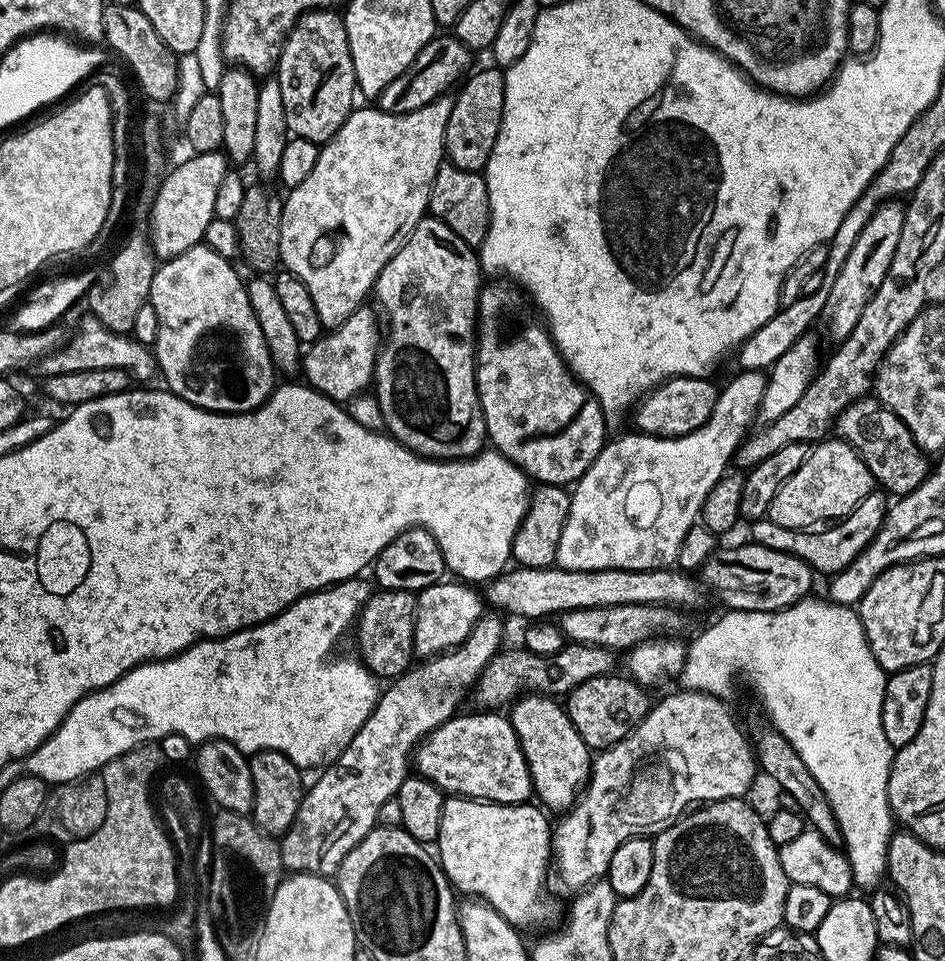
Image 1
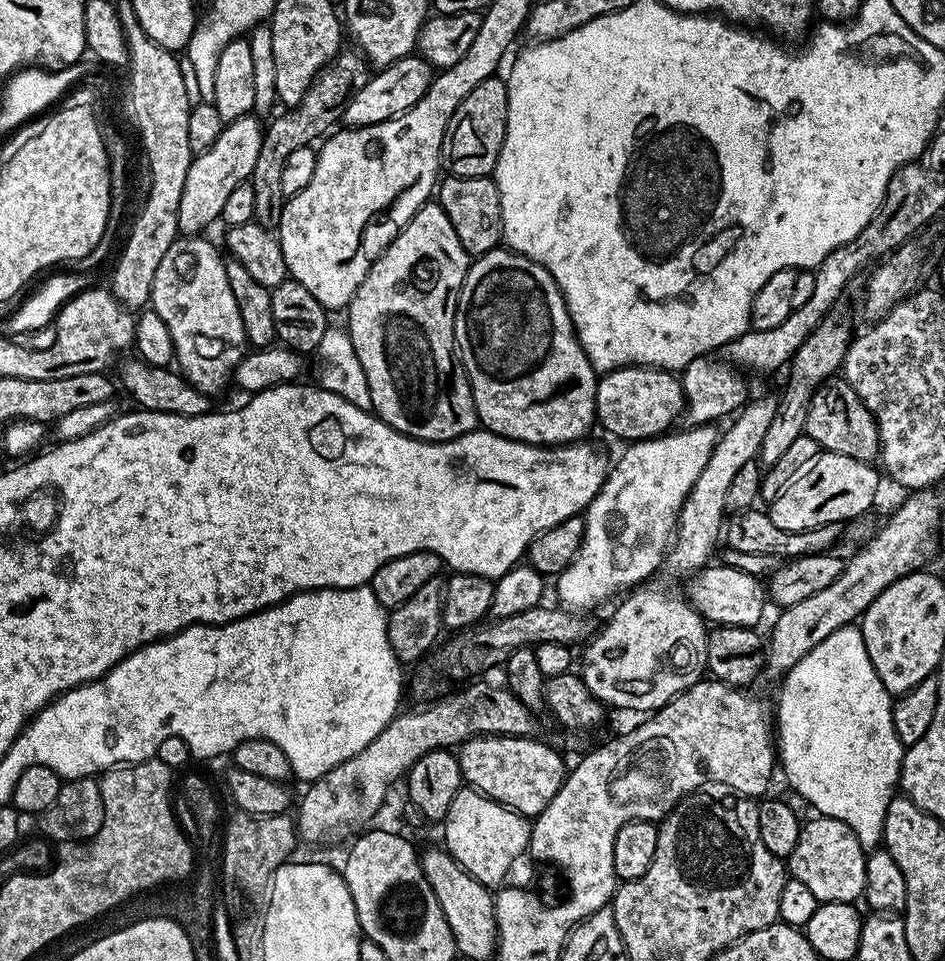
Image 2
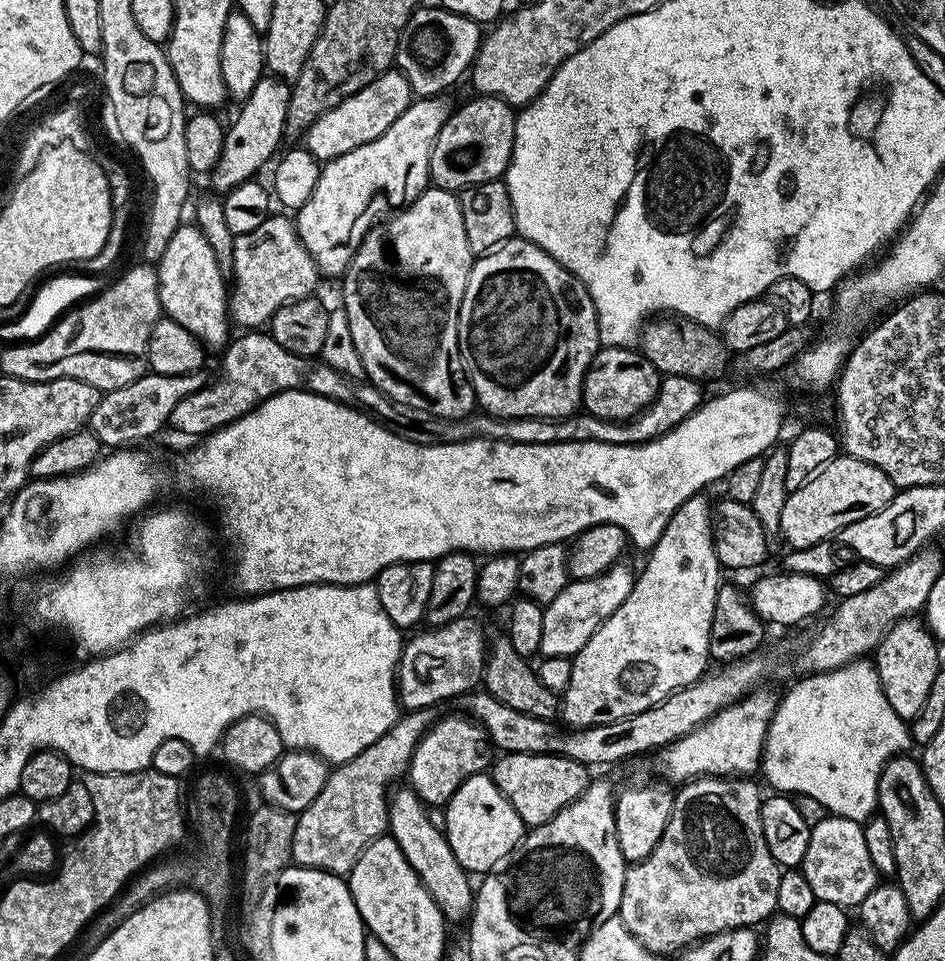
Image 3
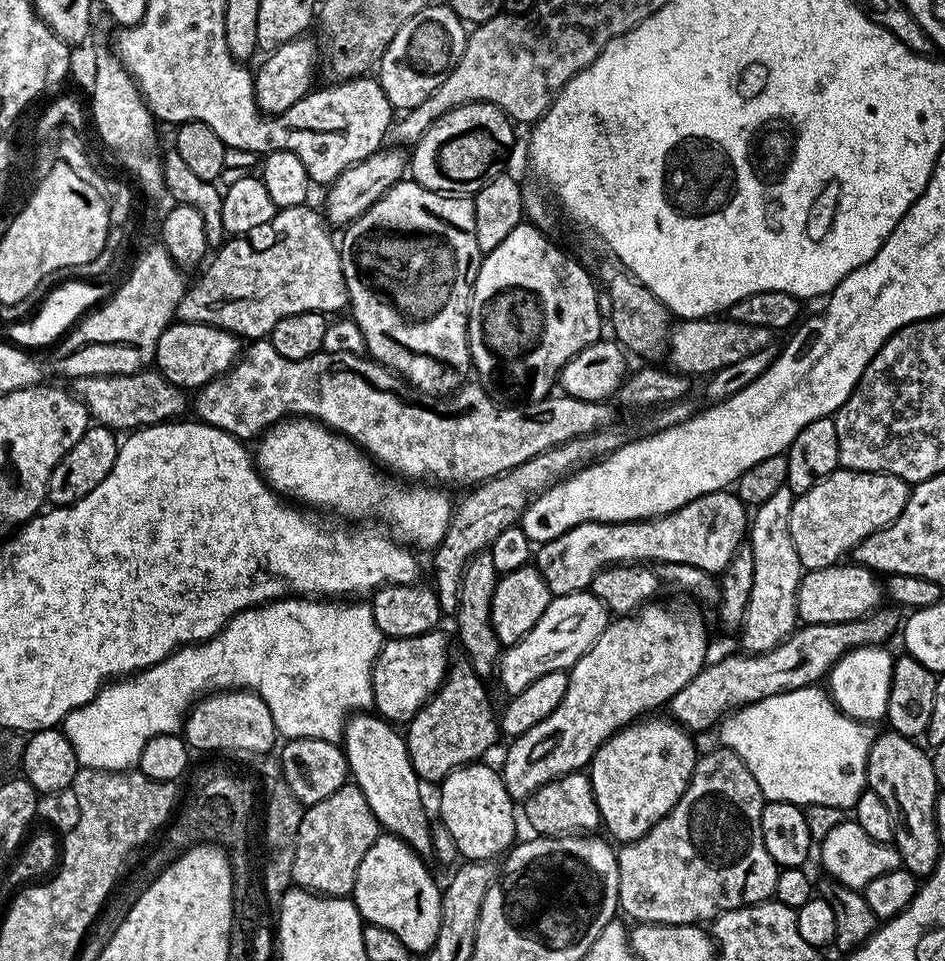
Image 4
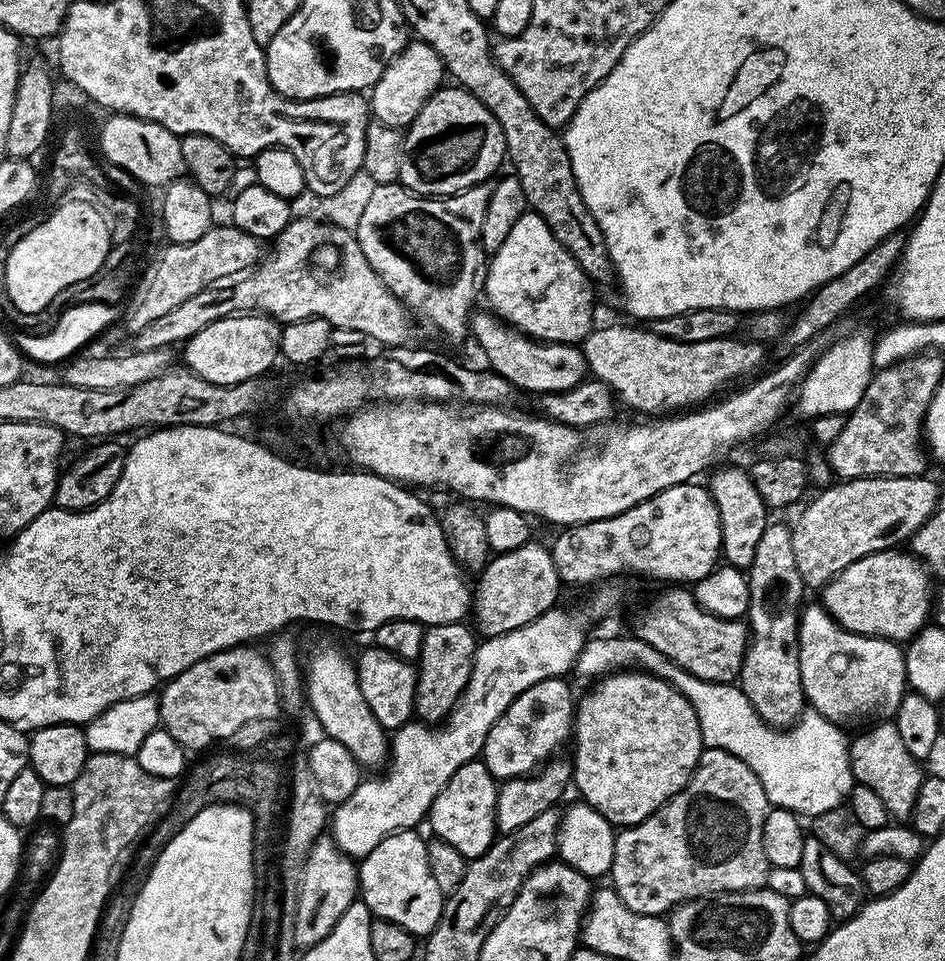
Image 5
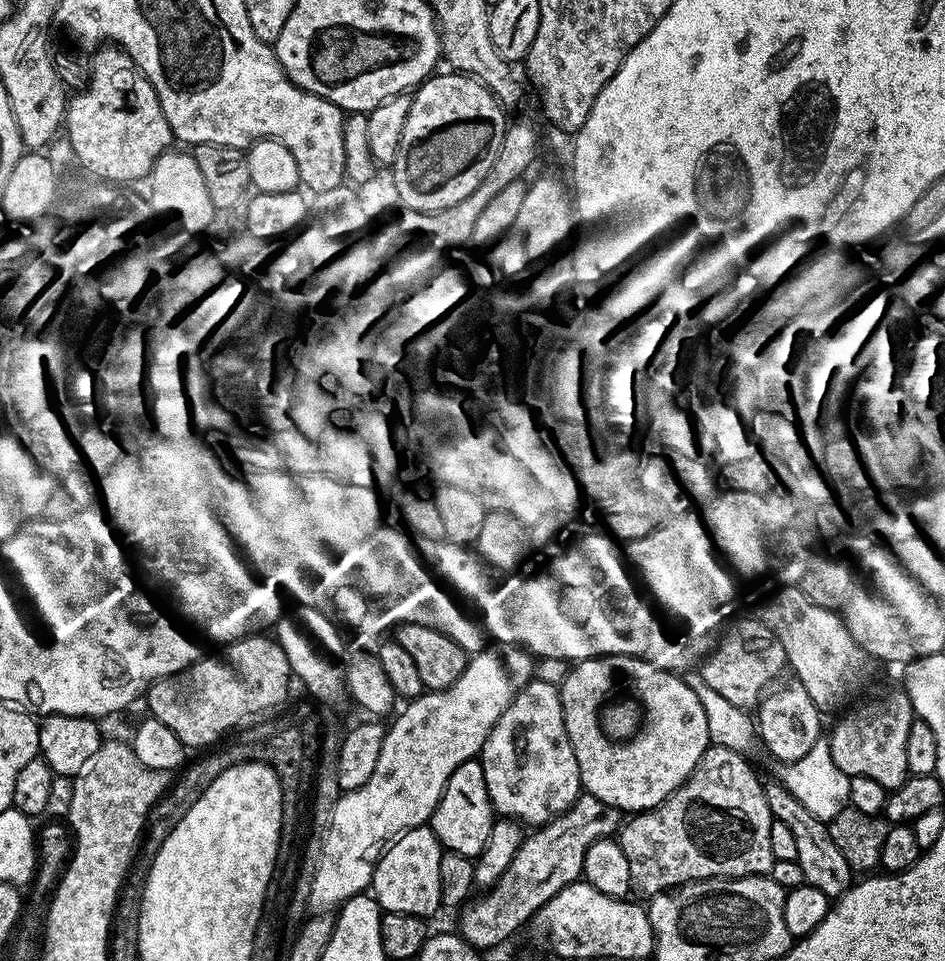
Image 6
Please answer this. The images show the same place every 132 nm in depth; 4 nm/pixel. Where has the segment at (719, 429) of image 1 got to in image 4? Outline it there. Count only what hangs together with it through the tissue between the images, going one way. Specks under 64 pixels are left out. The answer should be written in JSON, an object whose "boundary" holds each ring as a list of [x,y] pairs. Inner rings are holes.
{"boundary":[[[590,590],[553,596],[550,606],[546,606],[546,614],[534,622],[534,630],[530,630],[530,634],[517,644],[503,649],[498,660],[501,686],[508,691],[509,697],[513,697],[526,690],[534,678],[542,678],[542,674],[567,672],[582,654],[586,654],[586,650],[590,650],[590,646],[594,646],[609,623],[608,608]]]}

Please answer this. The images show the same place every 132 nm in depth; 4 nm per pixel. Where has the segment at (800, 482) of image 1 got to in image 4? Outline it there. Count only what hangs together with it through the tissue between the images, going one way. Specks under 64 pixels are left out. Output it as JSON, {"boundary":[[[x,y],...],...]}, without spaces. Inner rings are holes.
{"boundary":[[[840,468],[835,472],[831,472],[826,478],[819,480],[817,484],[813,484],[810,490],[799,493],[799,495],[796,496],[794,506],[790,510],[790,538],[794,538],[794,550],[798,550],[801,569],[811,570],[814,568],[825,568],[826,566],[837,563],[841,558],[847,557],[852,549],[855,548],[857,544],[861,544],[870,534],[882,530],[890,522],[894,522],[894,518],[898,518],[902,507],[902,492],[900,496],[900,488],[903,489],[904,487],[905,482],[902,478],[888,476],[885,472],[854,472],[850,468]]]}

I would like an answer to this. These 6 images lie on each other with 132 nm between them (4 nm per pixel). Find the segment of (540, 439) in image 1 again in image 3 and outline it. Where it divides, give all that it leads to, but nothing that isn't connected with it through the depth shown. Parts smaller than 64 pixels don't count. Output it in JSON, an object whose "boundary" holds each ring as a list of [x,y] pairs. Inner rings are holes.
{"boundary":[[[523,238],[510,239],[500,247],[483,253],[473,263],[466,282],[466,294],[462,298],[462,306],[458,314],[458,346],[460,347],[460,362],[468,380],[472,383],[477,405],[487,415],[501,420],[517,420],[535,416],[542,416],[546,420],[559,420],[573,415],[581,407],[584,398],[584,375],[588,373],[593,356],[602,347],[596,307],[584,283],[574,274],[567,272],[550,254],[546,254],[546,250],[542,250],[534,242]]]}

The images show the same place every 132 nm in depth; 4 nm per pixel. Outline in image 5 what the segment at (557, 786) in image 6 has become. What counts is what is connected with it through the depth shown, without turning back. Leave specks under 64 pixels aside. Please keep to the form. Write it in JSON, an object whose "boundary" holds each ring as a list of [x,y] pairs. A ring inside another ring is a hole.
{"boundary":[[[555,676],[530,686],[490,726],[486,734],[482,759],[497,781],[535,773],[553,755],[552,752],[574,732],[574,689],[567,679]]]}

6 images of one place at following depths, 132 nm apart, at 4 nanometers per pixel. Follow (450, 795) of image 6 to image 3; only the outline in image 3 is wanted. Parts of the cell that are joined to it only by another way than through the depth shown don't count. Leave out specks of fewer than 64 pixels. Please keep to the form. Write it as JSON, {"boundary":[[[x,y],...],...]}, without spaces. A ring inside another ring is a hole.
{"boundary":[[[488,774],[466,778],[466,782],[462,782],[462,786],[458,786],[458,790],[448,799],[443,812],[443,834],[450,842],[450,850],[454,850],[454,858],[458,858],[469,874],[491,873],[497,865],[509,859],[526,835],[526,825],[518,810],[514,810],[506,794],[498,790]]]}

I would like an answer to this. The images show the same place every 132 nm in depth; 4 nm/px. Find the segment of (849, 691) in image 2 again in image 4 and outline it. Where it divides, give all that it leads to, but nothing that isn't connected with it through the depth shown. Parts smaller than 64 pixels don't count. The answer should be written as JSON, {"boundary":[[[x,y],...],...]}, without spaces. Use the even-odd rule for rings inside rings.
{"boundary":[[[820,686],[783,692],[781,696],[771,696],[729,712],[719,721],[719,732],[719,743],[742,758],[750,774],[754,774],[754,782],[758,782],[758,790],[765,801],[777,800],[801,806],[817,804],[845,810],[855,809],[859,796],[866,789],[868,755],[878,735],[871,723],[845,716],[829,693]]]}

